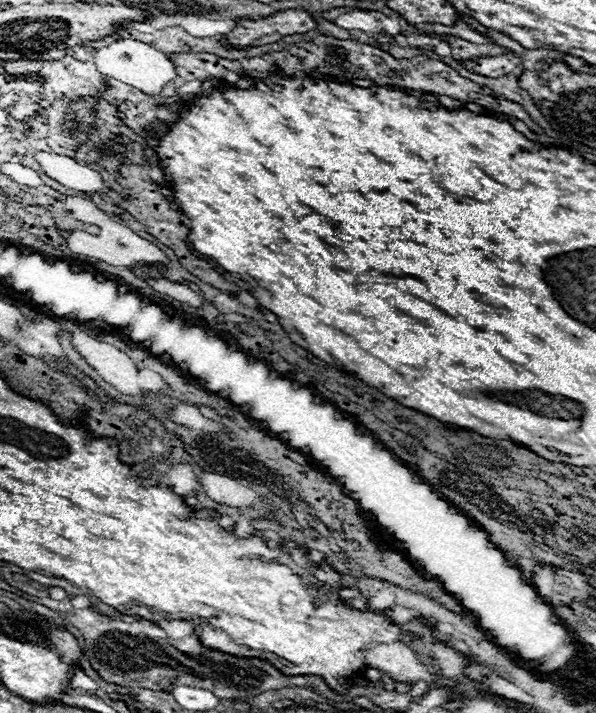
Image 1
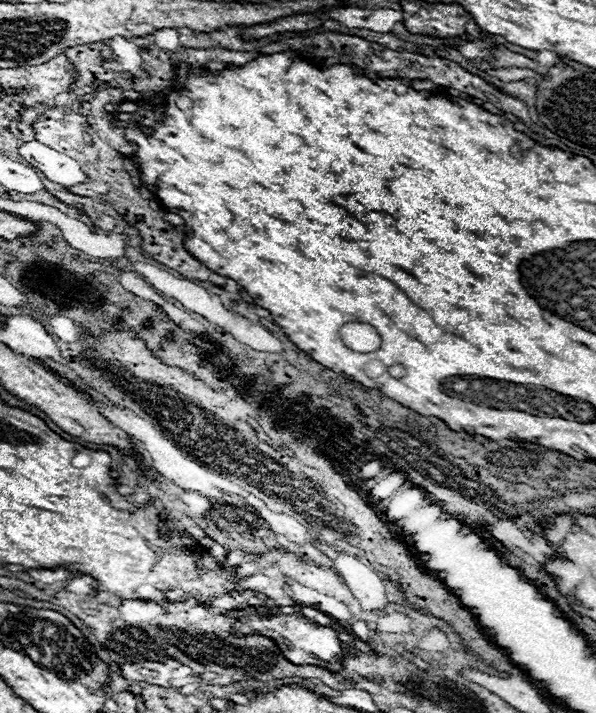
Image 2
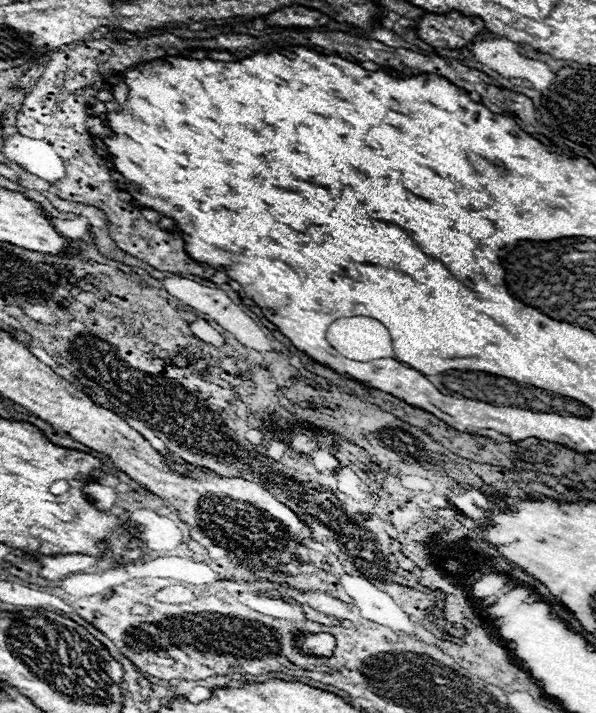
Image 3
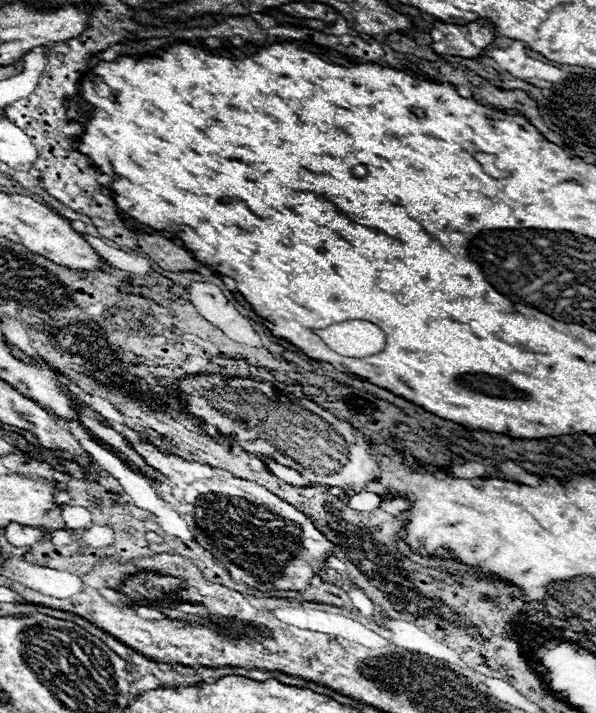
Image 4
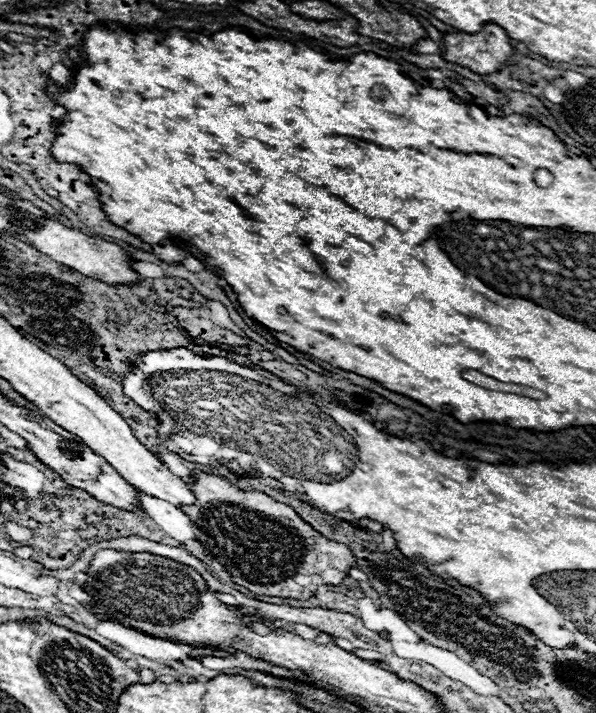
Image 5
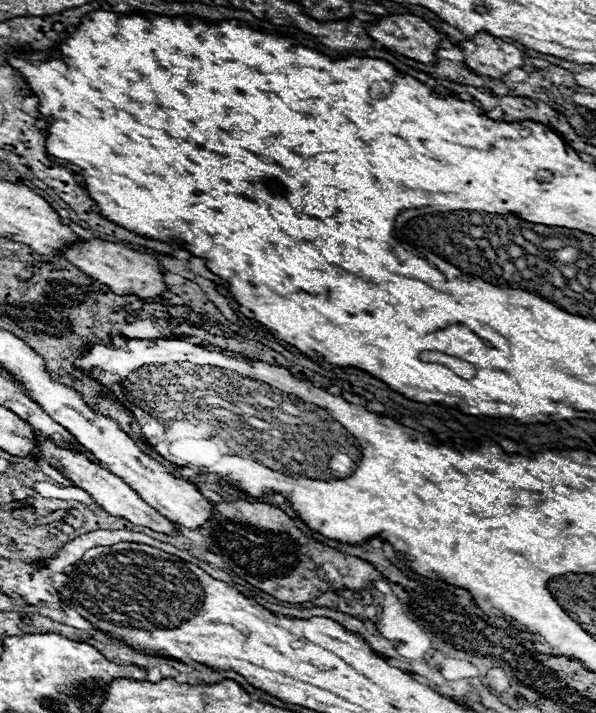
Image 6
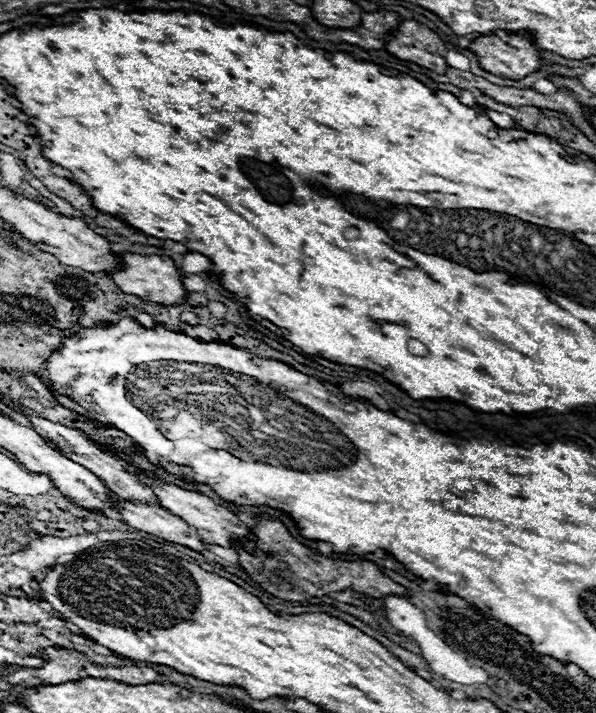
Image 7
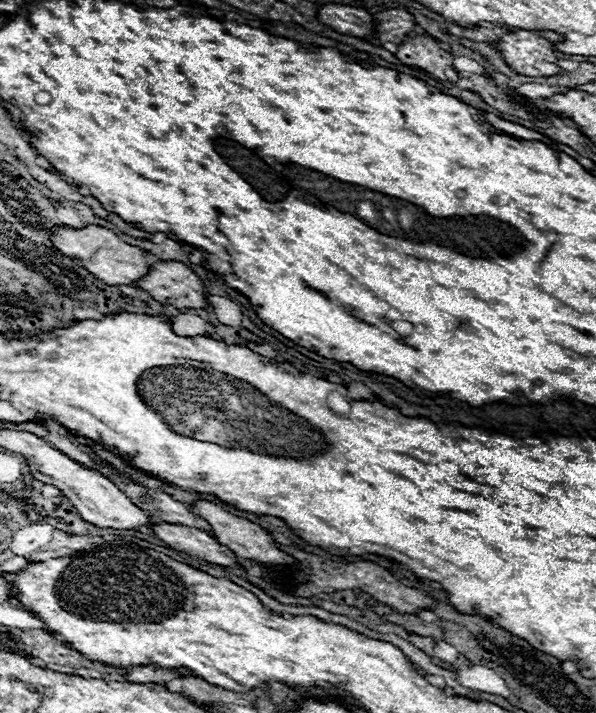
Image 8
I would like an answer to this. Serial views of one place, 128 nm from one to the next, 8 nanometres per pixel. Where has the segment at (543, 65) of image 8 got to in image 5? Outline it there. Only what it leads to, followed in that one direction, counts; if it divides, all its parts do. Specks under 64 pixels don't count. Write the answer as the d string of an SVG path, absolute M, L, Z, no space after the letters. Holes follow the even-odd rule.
M484 24L478 32L446 32L442 36L442 58L468 66L478 74L500 70L506 58L512 56L506 32L496 24Z

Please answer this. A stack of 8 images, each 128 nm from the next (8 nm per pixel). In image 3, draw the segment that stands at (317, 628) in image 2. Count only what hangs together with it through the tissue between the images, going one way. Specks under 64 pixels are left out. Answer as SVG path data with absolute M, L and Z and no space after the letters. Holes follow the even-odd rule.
M300 634L300 648L304 654L330 656L336 648L336 638L332 634Z

